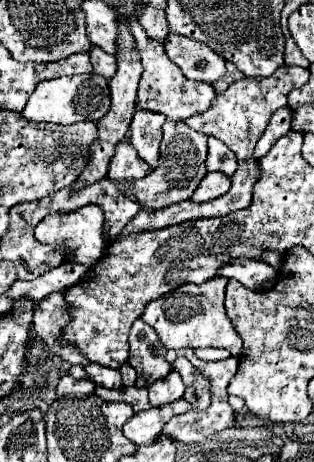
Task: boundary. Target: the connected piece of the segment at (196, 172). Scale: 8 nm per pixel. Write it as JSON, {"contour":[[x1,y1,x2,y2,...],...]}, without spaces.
{"contour":[[166,119,164,127,164,139,160,145,160,159,158,167,152,169,146,177,128,181,128,193,134,197,134,201,140,205,140,209,164,209,170,205,176,205,180,201,186,201,192,197,194,189,204,179,206,171,206,135,190,129,184,121,170,121]]}

